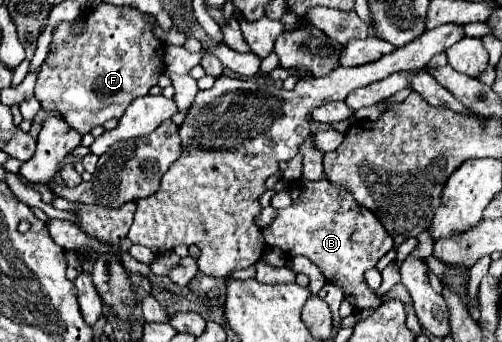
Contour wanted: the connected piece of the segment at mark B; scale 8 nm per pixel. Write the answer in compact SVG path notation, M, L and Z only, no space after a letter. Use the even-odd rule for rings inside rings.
M306 178L290 182L294 204L278 210L276 220L262 230L268 246L280 248L284 254L304 254L310 258L328 282L344 290L344 298L360 312L366 308L378 308L382 298L366 286L364 272L372 270L376 262L392 250L392 236L384 230L380 220L368 208L356 204L352 194L344 188L332 186L326 178L310 182Z

